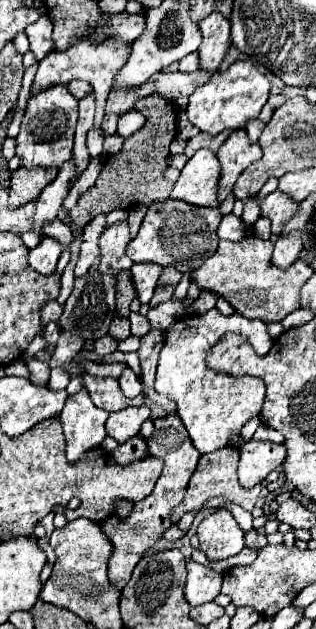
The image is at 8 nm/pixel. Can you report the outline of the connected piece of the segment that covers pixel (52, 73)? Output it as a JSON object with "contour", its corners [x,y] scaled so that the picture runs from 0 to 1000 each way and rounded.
{"contour":[[[259,62],[215,81],[196,81],[196,84],[165,81],[127,97],[120,116],[114,116],[114,126],[108,126],[108,135],[101,135],[95,148],[108,151],[114,145],[133,145],[133,141],[152,141],[152,138],[171,138],[171,135],[209,135],[215,129],[234,129],[234,126],[278,129],[297,138],[297,148],[304,148],[297,199],[316,199],[323,186],[329,186],[329,164],[335,164],[335,154],[342,154],[348,138],[361,132],[361,122],[399,103],[399,97],[411,91],[411,81],[418,81],[418,68],[392,65],[392,62],[329,62],[329,65]]]}

